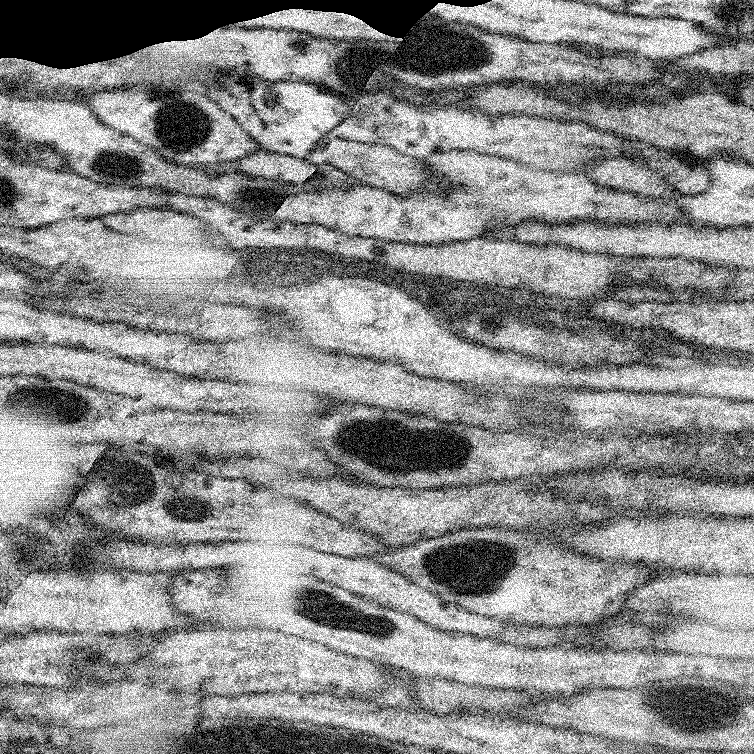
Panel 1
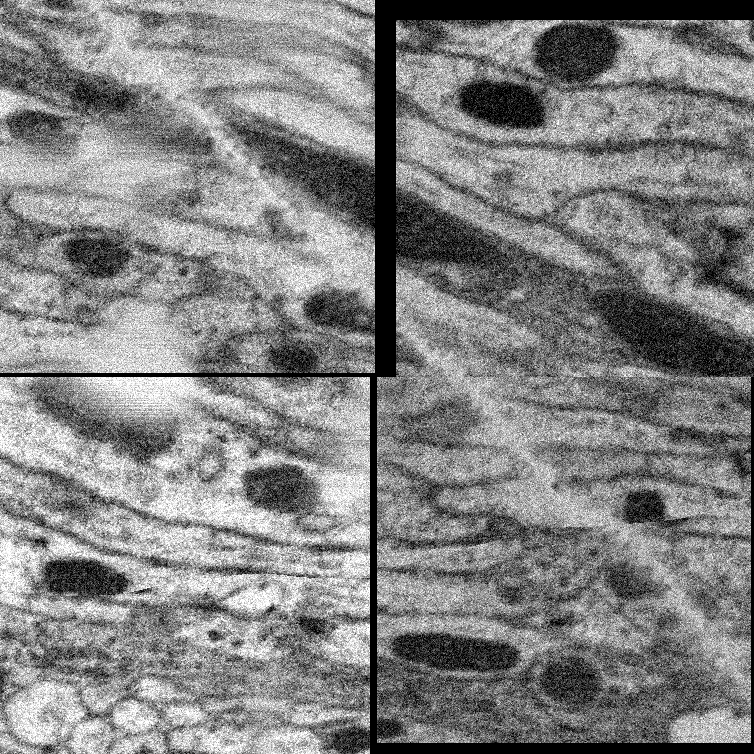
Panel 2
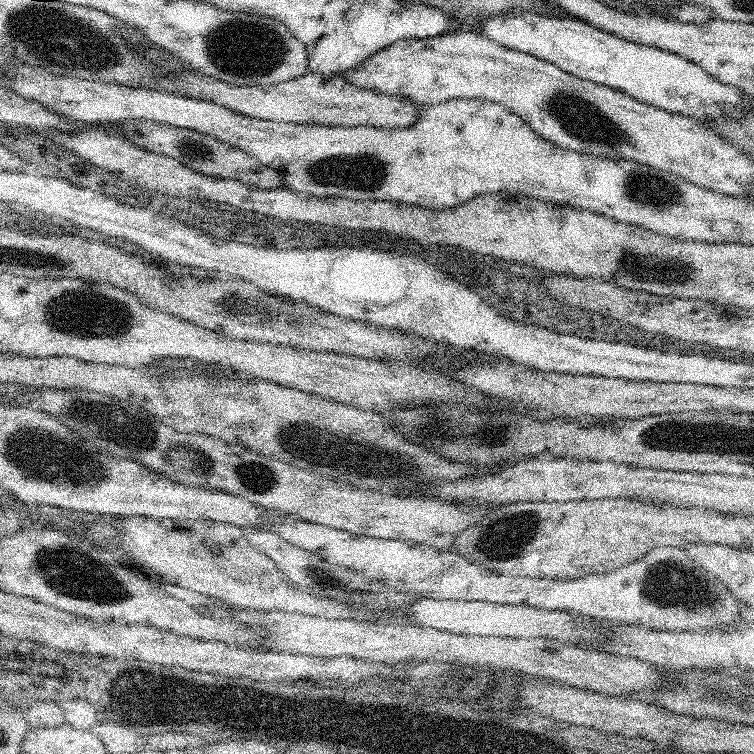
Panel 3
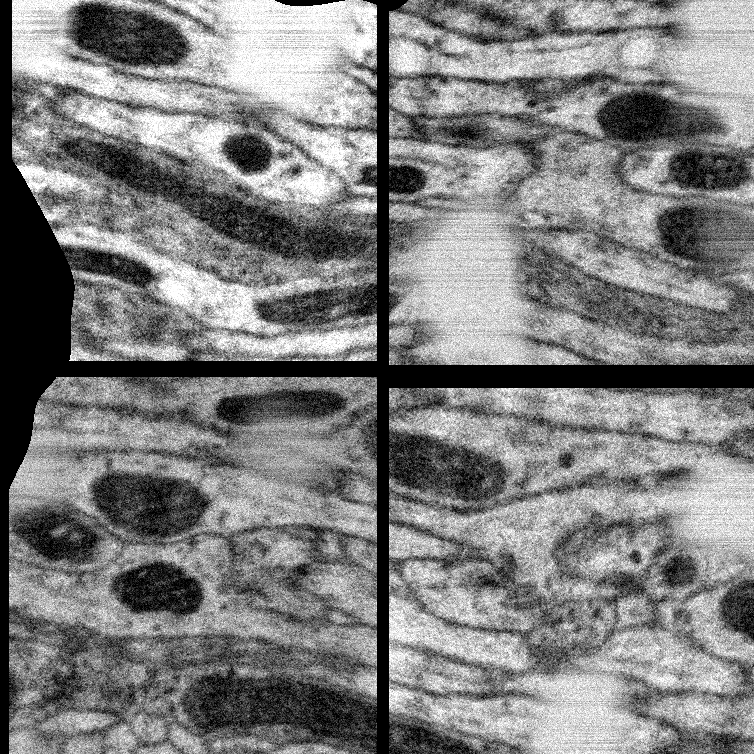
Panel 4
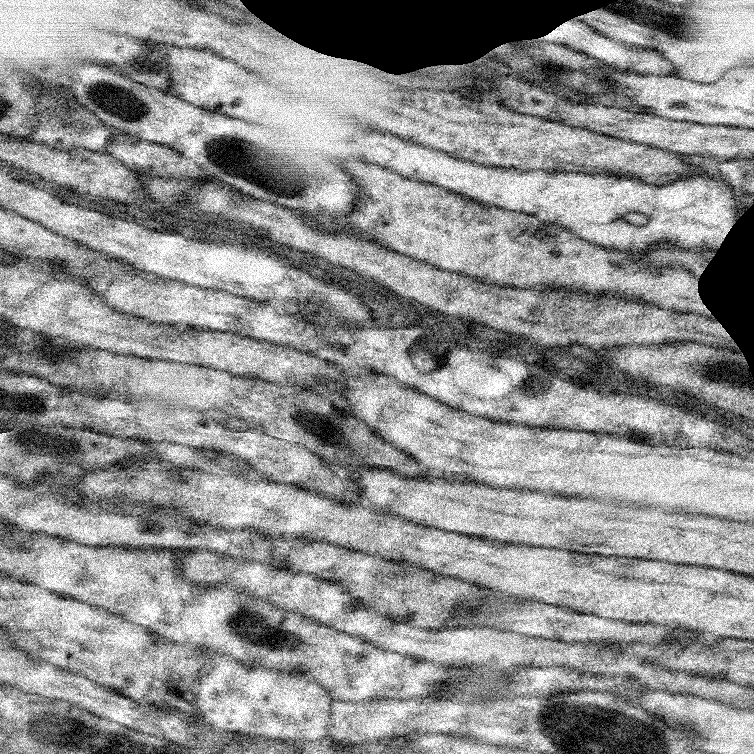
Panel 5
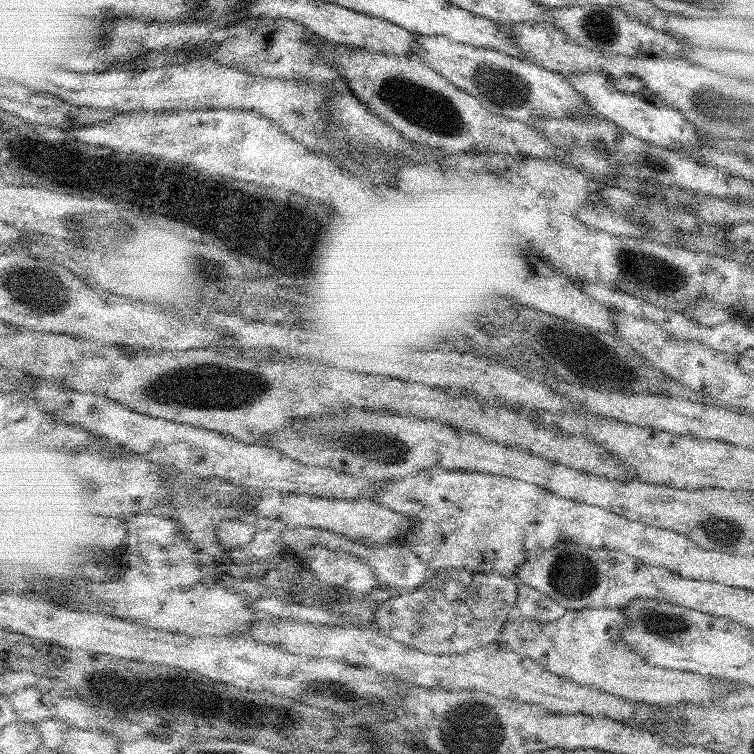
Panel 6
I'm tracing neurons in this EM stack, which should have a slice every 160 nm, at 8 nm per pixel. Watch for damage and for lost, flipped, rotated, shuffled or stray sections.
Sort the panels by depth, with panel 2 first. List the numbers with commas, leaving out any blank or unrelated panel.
2, 6, 4, 3, 1, 5

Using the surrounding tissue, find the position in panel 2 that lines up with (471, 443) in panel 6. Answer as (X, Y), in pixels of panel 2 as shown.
(542, 404)

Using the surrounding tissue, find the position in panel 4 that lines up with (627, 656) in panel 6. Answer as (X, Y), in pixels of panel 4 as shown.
(741, 656)

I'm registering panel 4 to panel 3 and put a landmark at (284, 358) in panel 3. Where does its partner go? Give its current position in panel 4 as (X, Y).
(349, 346)

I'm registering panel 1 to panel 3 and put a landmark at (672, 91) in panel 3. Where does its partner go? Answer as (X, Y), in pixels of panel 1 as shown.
(656, 110)

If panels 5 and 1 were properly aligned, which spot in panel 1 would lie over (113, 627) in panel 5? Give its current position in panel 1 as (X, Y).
(187, 641)

